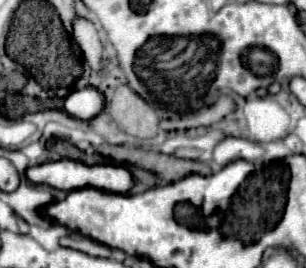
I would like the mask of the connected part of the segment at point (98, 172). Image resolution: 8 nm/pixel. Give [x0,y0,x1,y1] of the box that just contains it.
[26,160,134,194]

